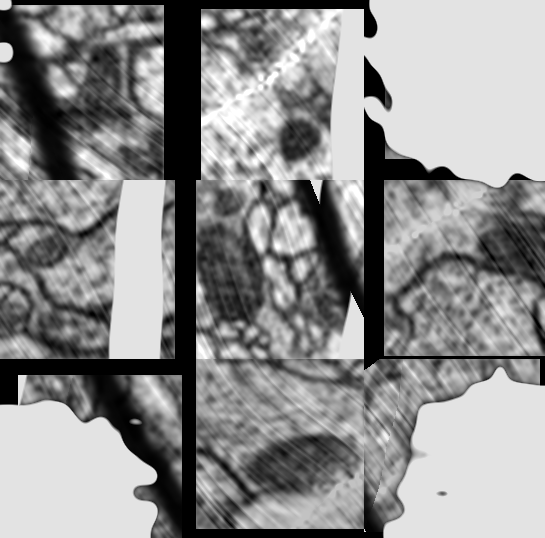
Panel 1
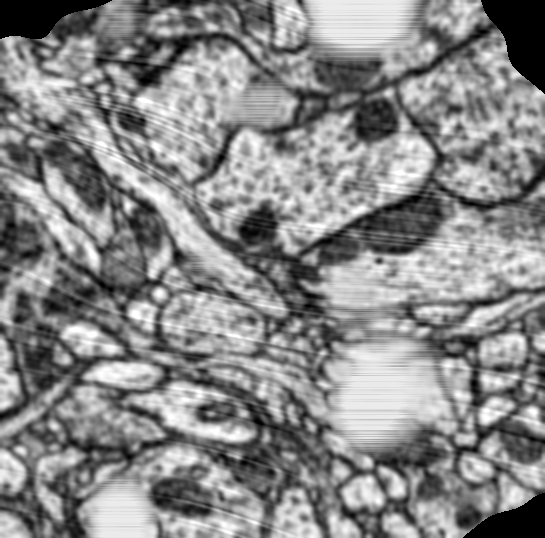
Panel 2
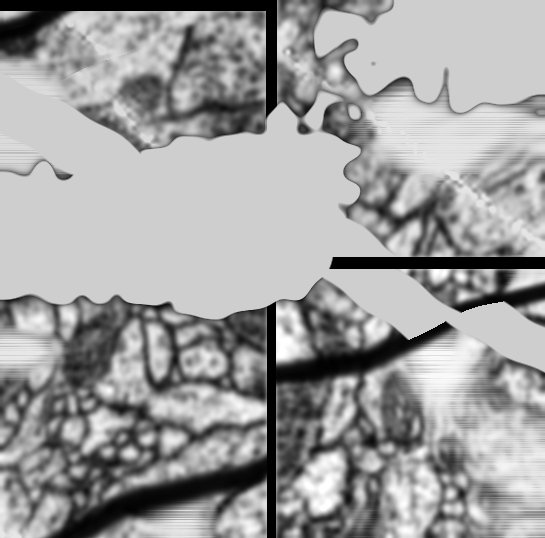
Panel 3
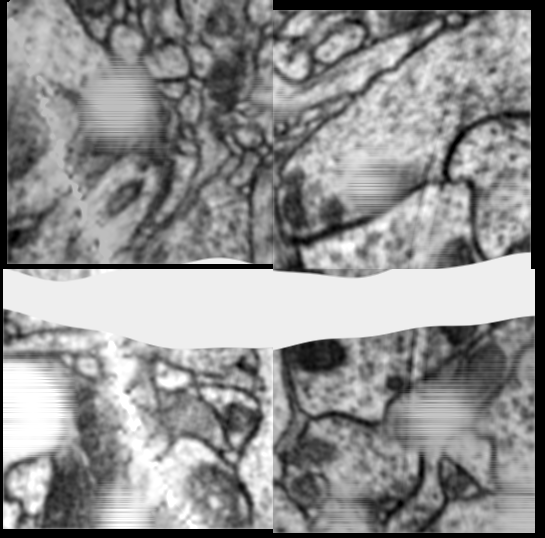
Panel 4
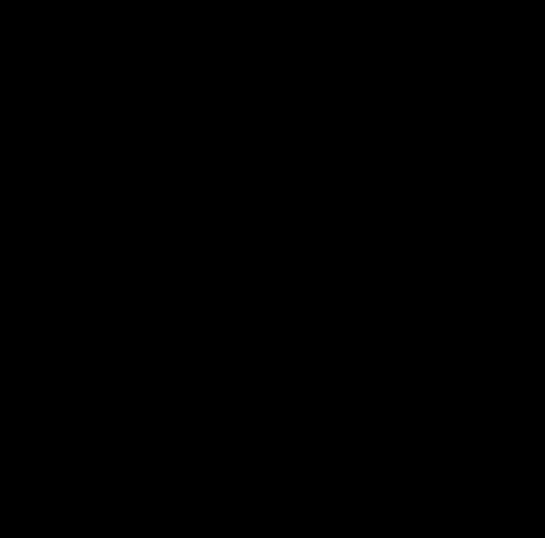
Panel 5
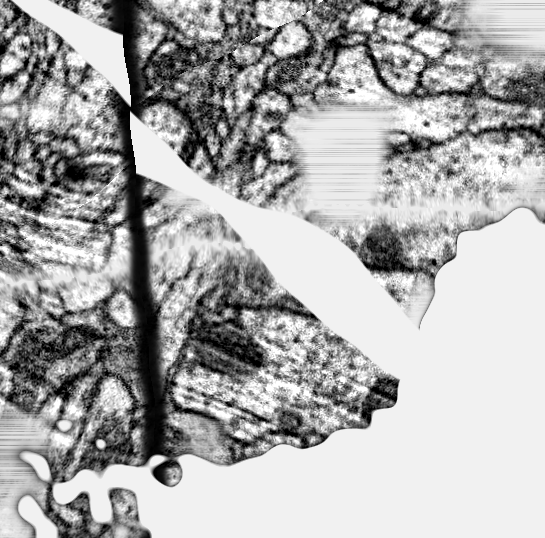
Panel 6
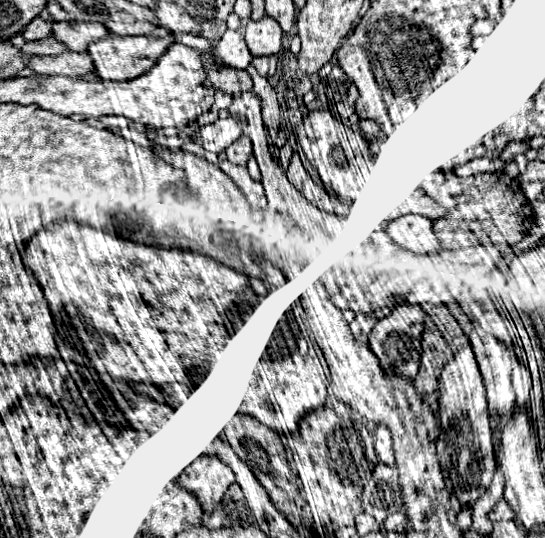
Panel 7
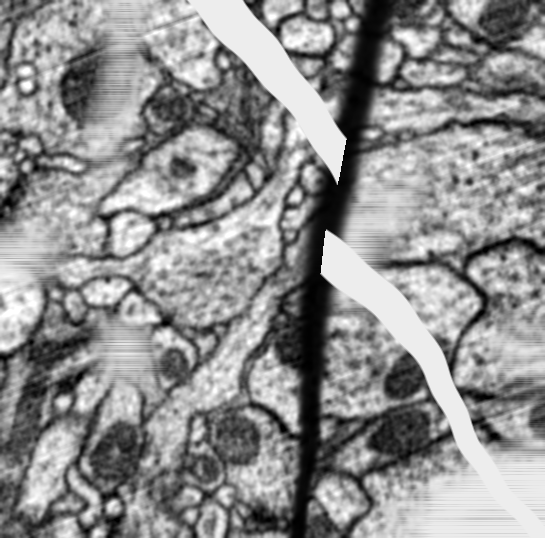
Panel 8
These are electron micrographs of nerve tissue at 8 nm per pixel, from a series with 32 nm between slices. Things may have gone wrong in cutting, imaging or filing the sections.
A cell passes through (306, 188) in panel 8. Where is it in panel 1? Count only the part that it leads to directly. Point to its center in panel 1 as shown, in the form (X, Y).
(234, 355)

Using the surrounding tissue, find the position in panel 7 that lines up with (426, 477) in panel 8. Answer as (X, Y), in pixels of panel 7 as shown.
(65, 441)

